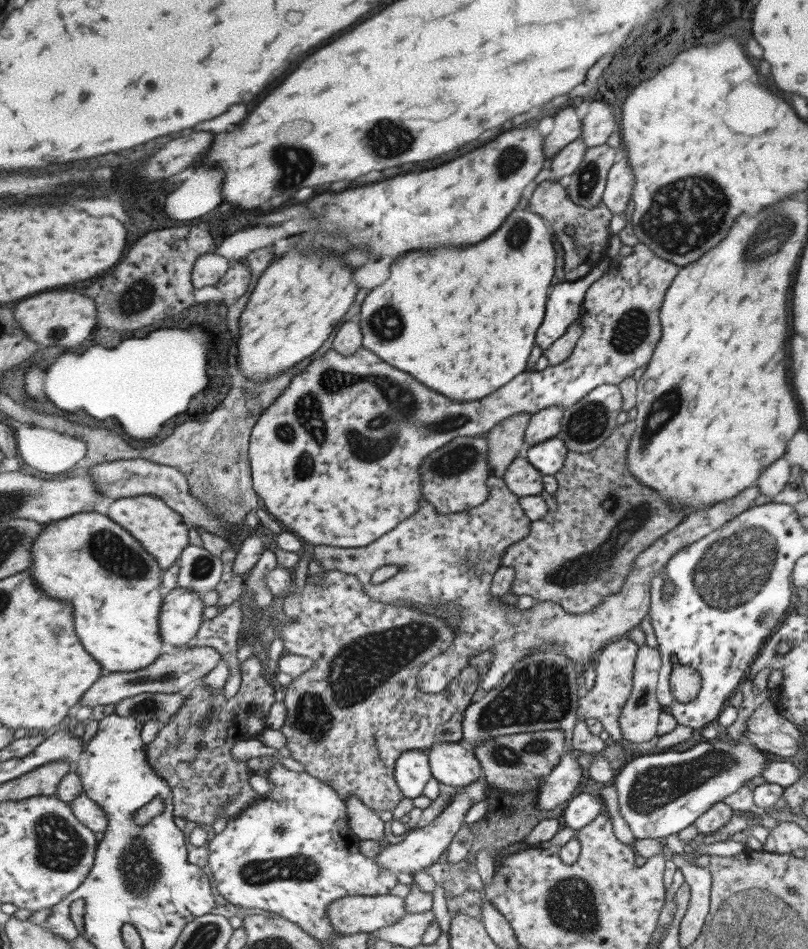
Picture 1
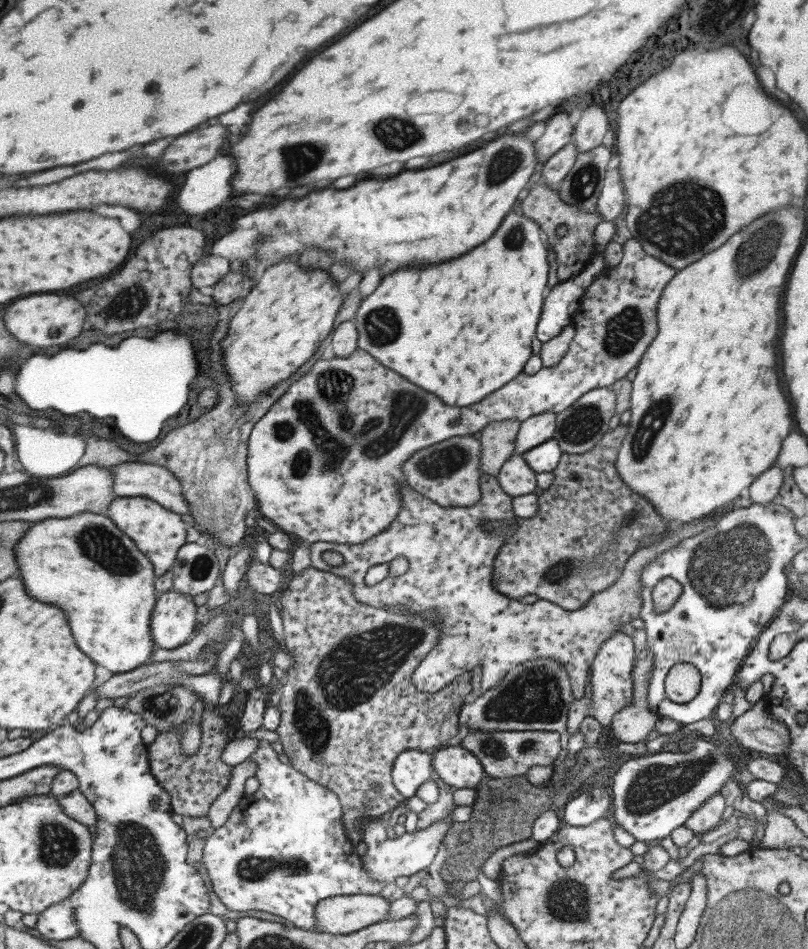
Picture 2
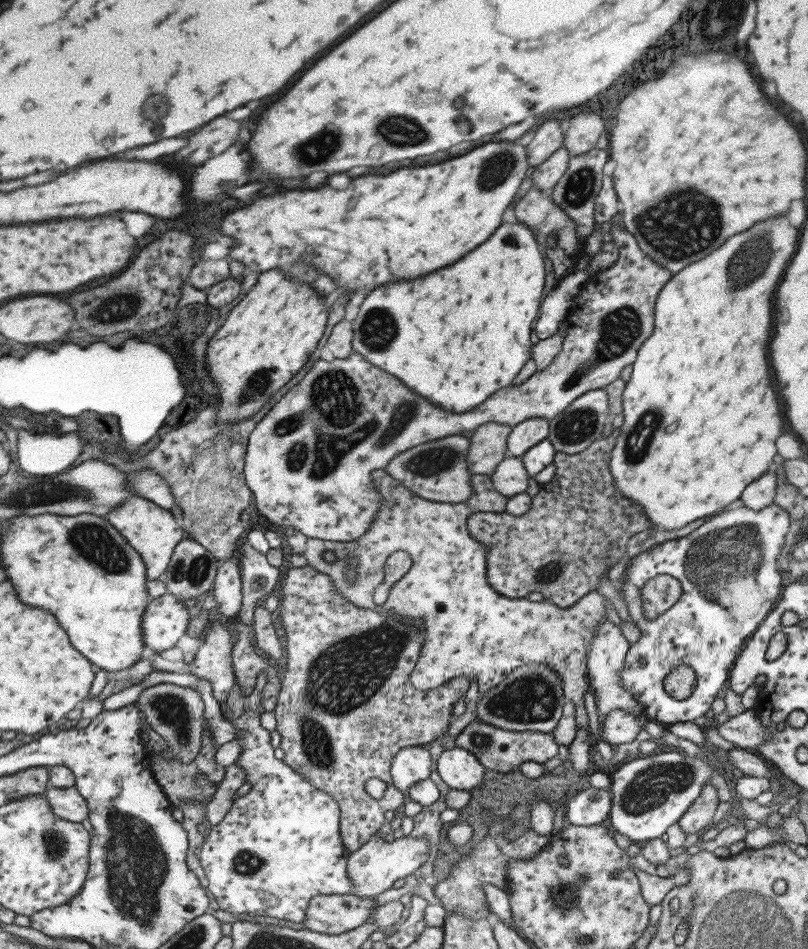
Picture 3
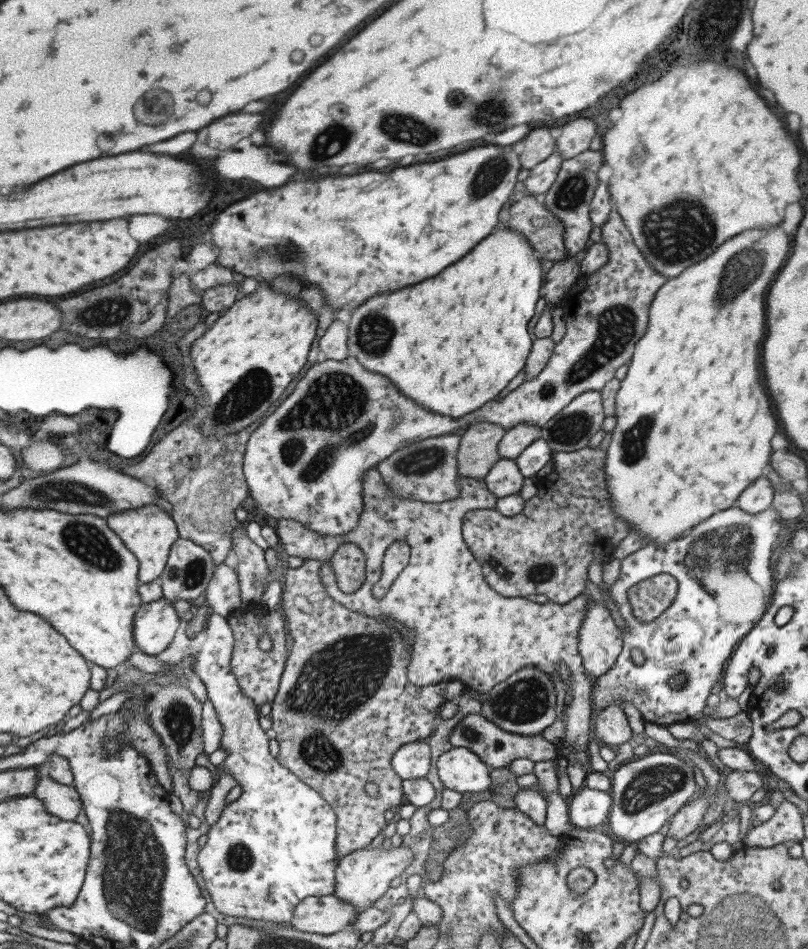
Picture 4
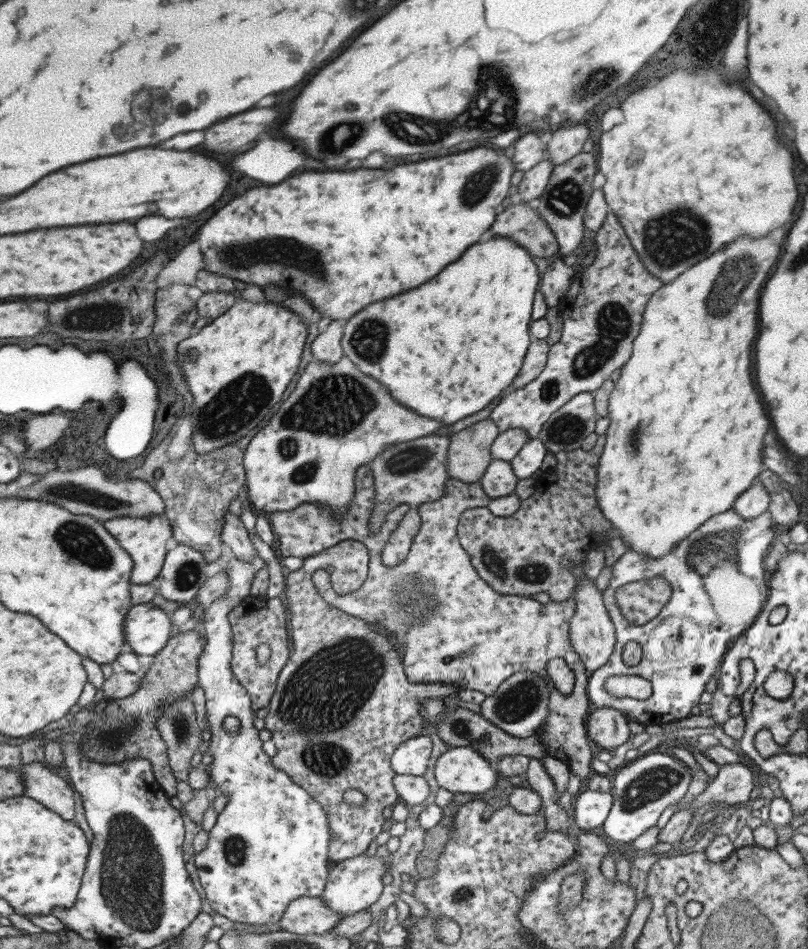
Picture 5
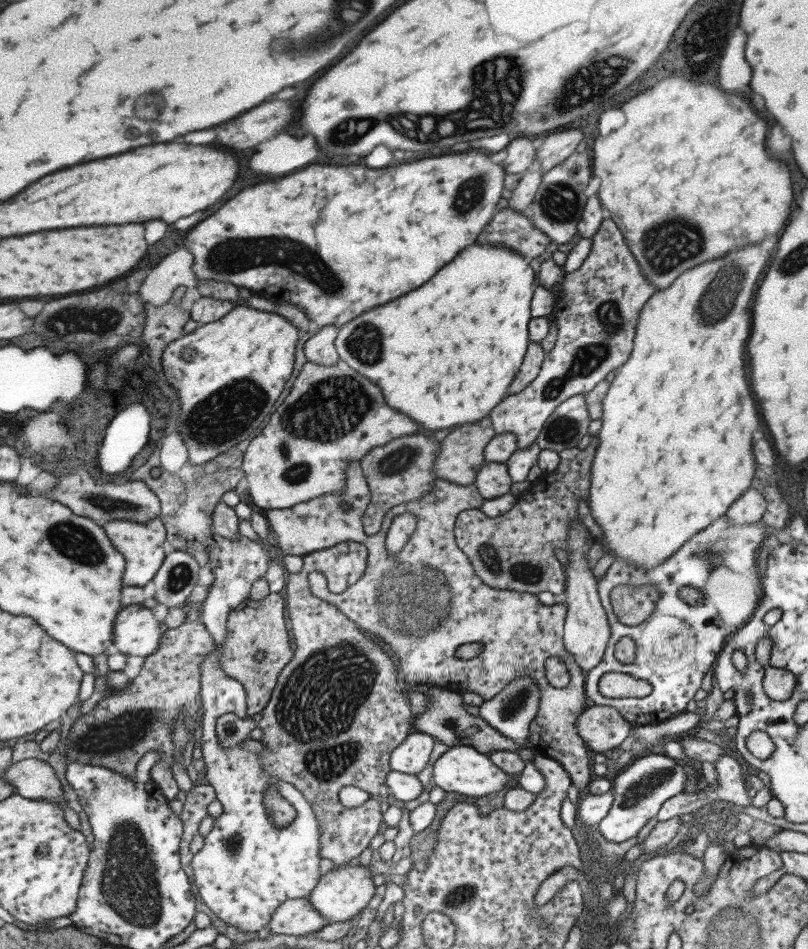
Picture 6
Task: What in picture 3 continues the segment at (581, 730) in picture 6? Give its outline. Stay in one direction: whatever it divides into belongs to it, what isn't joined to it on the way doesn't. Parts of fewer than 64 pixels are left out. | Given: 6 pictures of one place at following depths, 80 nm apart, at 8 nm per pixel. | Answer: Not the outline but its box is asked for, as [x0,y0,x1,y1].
[600,707,649,745]

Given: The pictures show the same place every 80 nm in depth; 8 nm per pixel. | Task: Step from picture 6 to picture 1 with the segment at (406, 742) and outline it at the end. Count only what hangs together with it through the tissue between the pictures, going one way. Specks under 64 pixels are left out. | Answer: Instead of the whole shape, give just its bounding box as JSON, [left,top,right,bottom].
[393,751,431,798]

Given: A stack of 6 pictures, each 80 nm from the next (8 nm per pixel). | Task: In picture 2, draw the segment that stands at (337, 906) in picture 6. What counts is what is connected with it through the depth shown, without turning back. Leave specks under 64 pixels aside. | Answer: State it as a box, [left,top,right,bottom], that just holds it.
[357,812,452,885]

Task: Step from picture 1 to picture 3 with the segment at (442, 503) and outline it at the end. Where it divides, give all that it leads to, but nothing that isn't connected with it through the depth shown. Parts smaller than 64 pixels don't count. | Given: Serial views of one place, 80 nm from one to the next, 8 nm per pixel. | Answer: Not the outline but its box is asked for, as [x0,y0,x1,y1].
[384,434,470,504]

